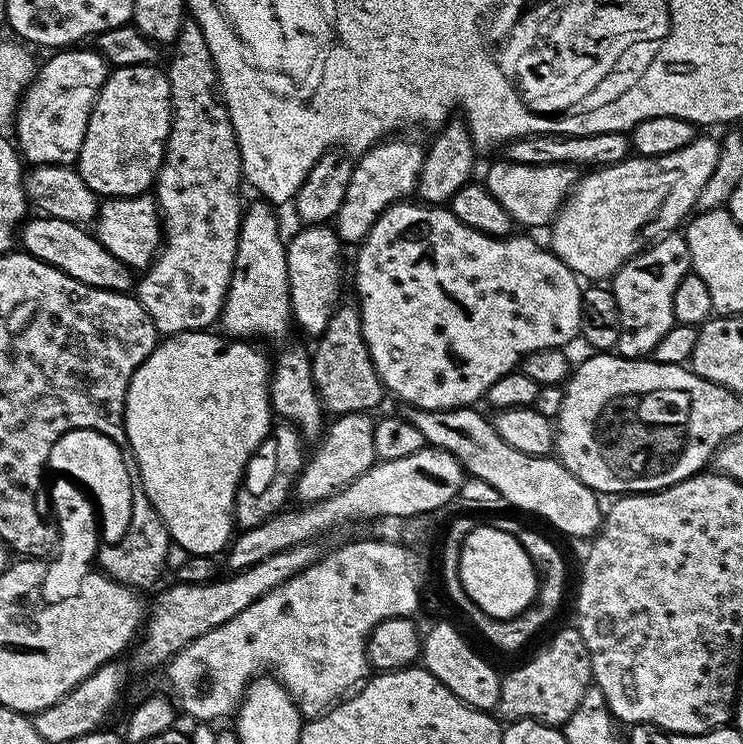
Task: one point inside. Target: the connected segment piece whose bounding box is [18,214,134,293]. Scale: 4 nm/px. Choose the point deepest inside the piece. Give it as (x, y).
(72, 248)

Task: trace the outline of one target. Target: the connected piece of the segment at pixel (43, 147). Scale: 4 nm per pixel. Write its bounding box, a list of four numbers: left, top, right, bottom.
[14,46,110,166]

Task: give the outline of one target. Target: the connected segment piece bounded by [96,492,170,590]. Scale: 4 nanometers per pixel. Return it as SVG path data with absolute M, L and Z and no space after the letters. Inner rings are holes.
M146 494L134 496L134 520L130 520L130 530L124 530L118 540L104 536L96 550L96 563L100 571L111 580L124 584L133 590L148 588L160 575L165 575L166 550L170 537L160 515L146 498Z

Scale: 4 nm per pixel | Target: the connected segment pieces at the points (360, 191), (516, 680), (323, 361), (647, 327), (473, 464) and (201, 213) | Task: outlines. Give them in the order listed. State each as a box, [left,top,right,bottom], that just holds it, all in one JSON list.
[[334,138,425,245],[495,626,593,726],[310,302,386,417],[610,231,691,360],[410,406,602,537],[134,19,242,338]]

